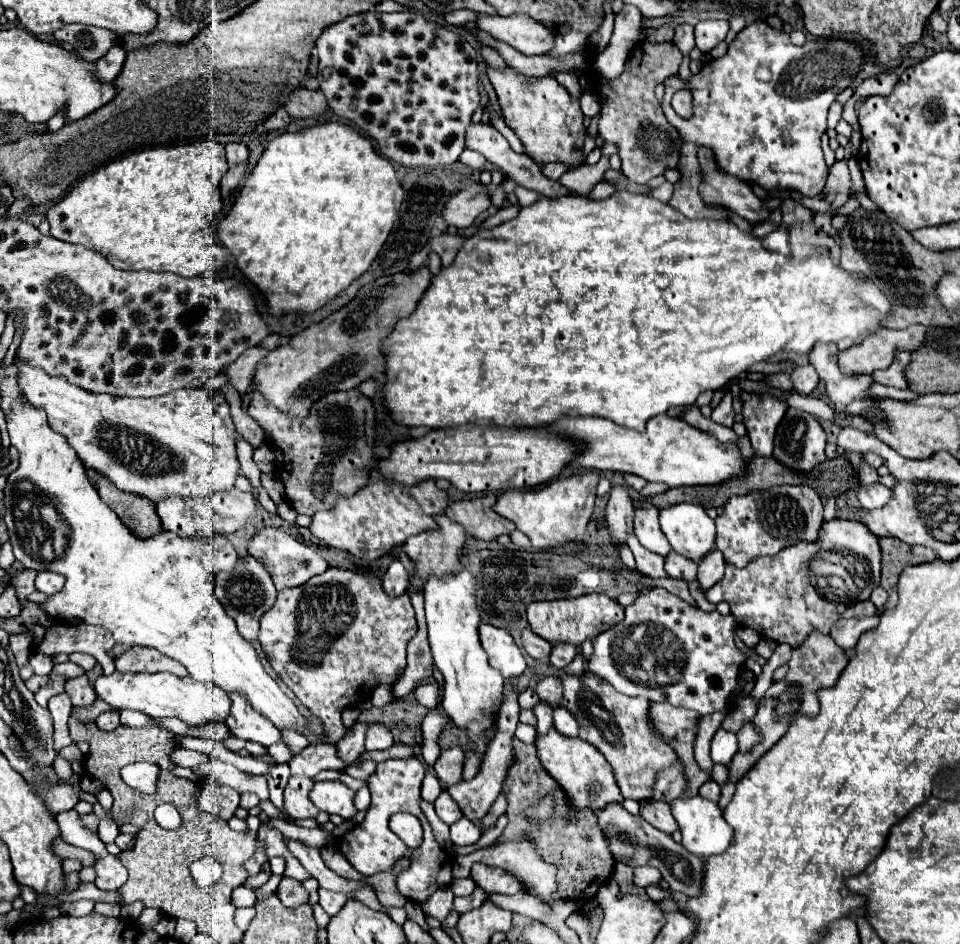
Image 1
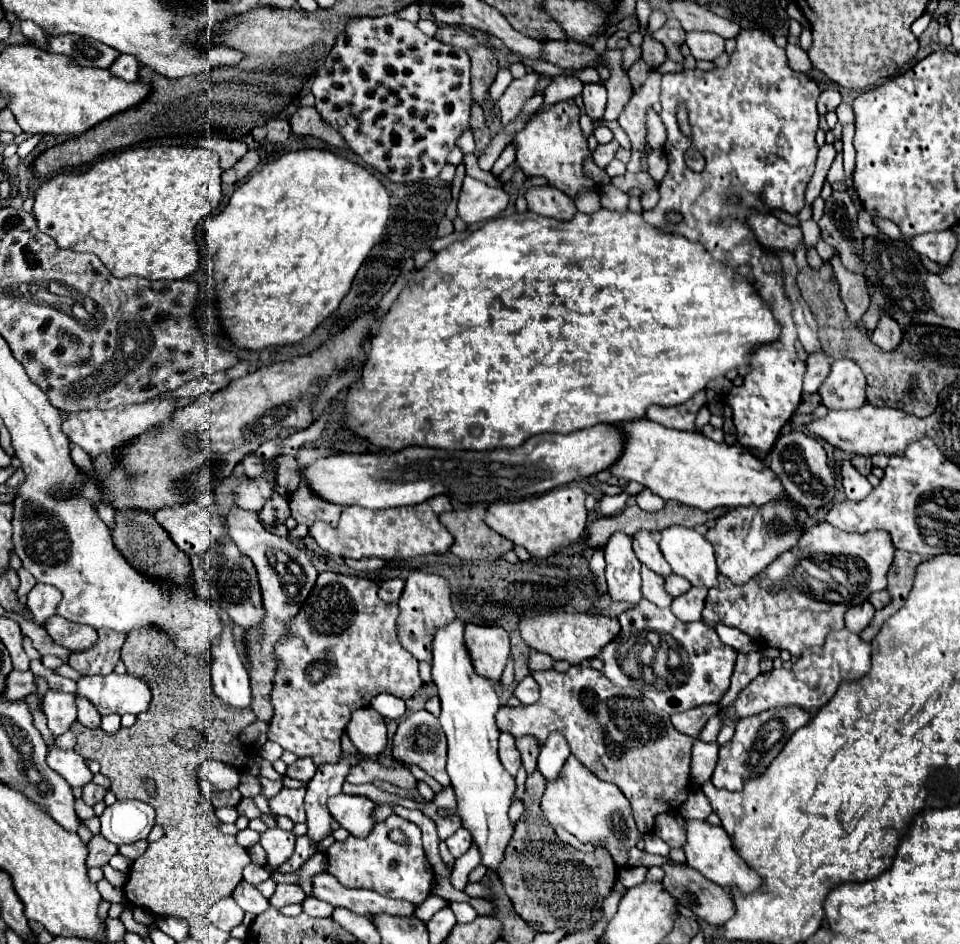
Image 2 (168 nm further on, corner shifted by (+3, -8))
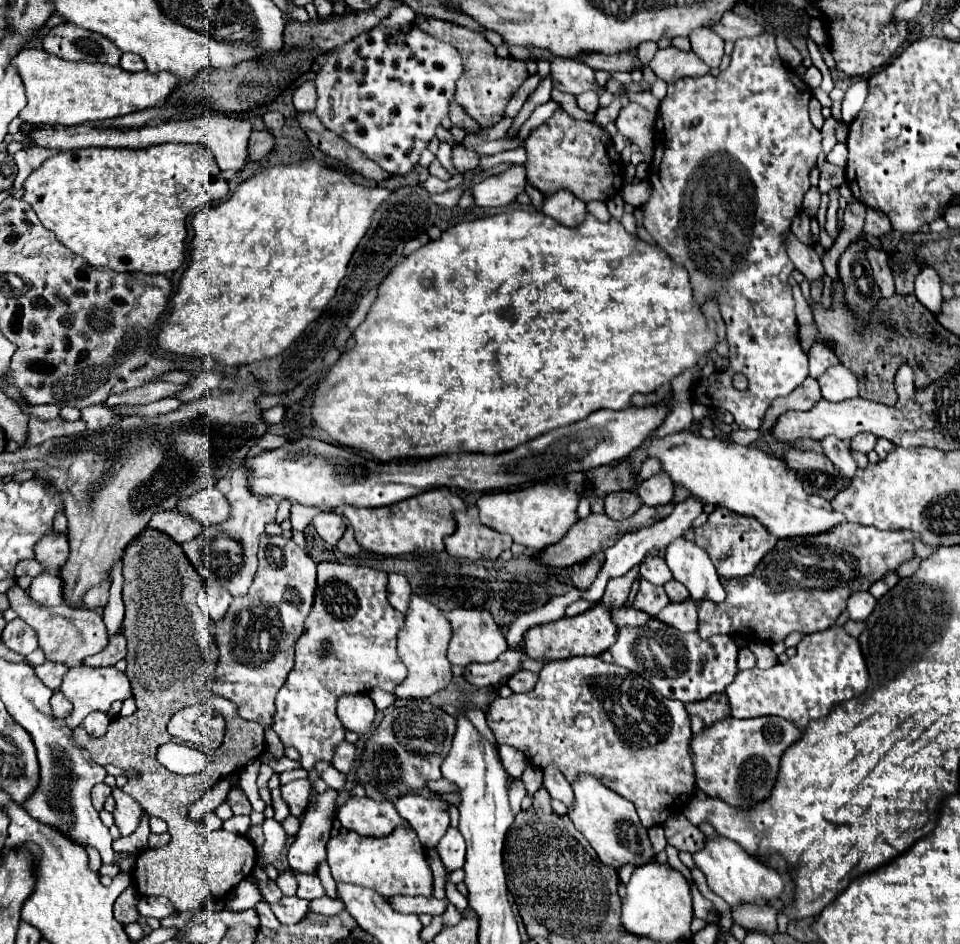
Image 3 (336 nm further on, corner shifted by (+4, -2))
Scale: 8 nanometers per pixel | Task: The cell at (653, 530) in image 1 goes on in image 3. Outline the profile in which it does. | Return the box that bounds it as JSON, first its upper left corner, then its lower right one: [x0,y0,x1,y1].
[640,556,672,586]

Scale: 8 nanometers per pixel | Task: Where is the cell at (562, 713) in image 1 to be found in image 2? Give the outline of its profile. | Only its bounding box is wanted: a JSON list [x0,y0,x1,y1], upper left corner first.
[537,732,571,780]

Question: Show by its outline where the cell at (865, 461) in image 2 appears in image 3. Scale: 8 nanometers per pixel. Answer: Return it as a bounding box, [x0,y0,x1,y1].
[850,432,876,454]

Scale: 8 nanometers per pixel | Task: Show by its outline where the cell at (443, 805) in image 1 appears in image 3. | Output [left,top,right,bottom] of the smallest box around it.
[445,870,468,913]

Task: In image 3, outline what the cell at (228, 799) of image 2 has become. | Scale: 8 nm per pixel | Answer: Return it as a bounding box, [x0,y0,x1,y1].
[228,788,252,814]

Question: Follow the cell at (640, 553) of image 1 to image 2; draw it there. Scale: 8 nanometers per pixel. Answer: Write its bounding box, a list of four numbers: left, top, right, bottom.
[641,566,673,608]

